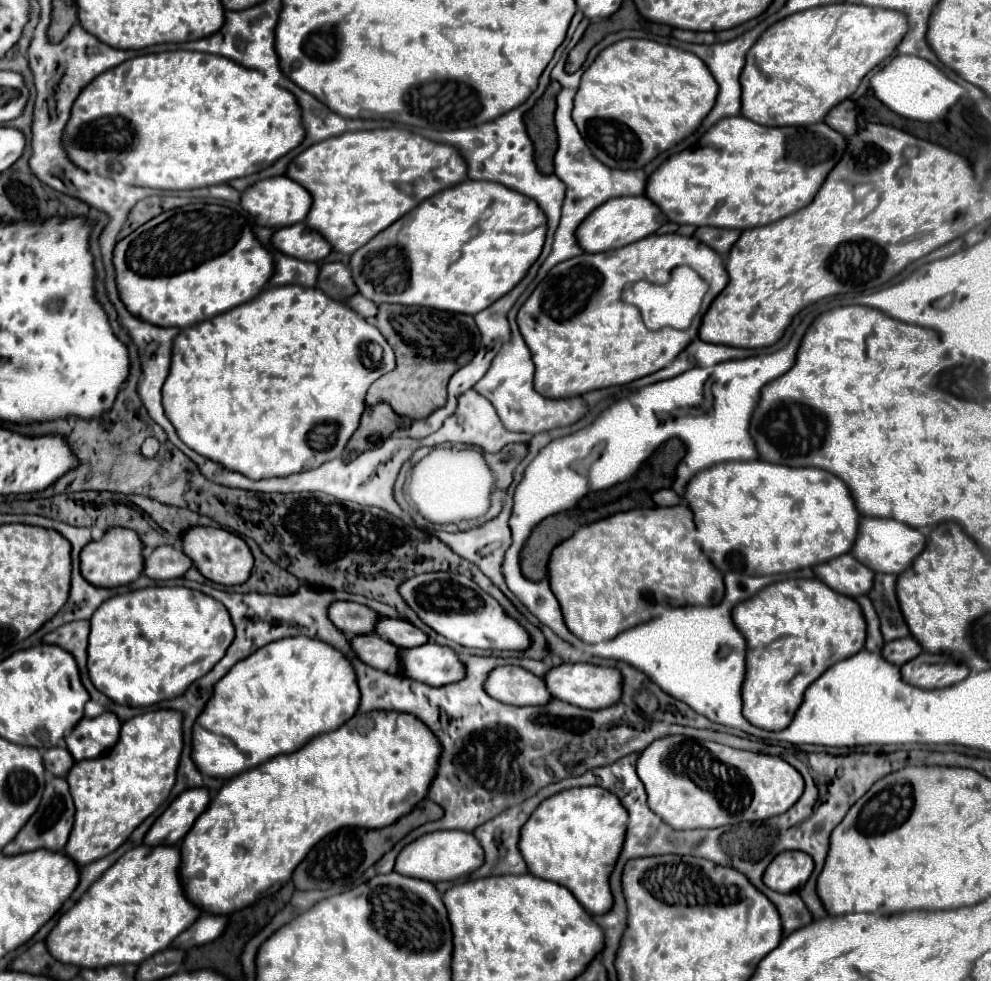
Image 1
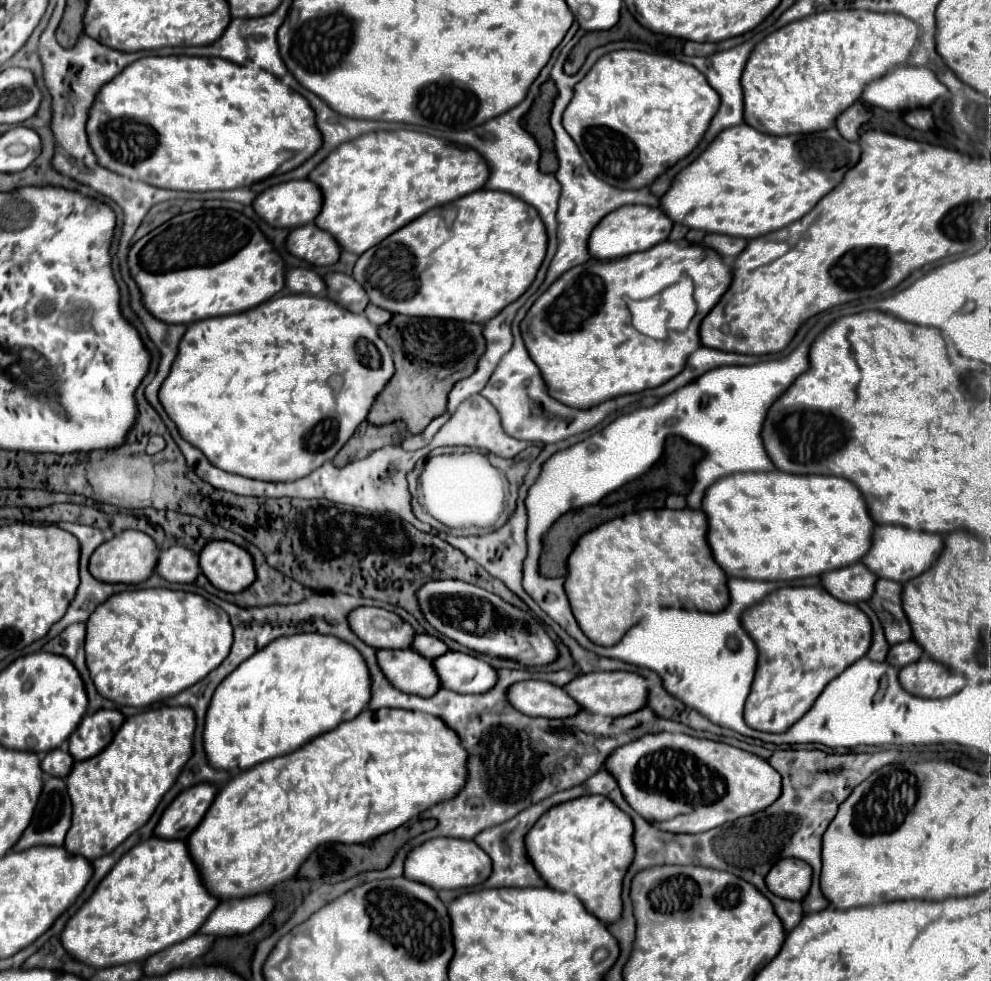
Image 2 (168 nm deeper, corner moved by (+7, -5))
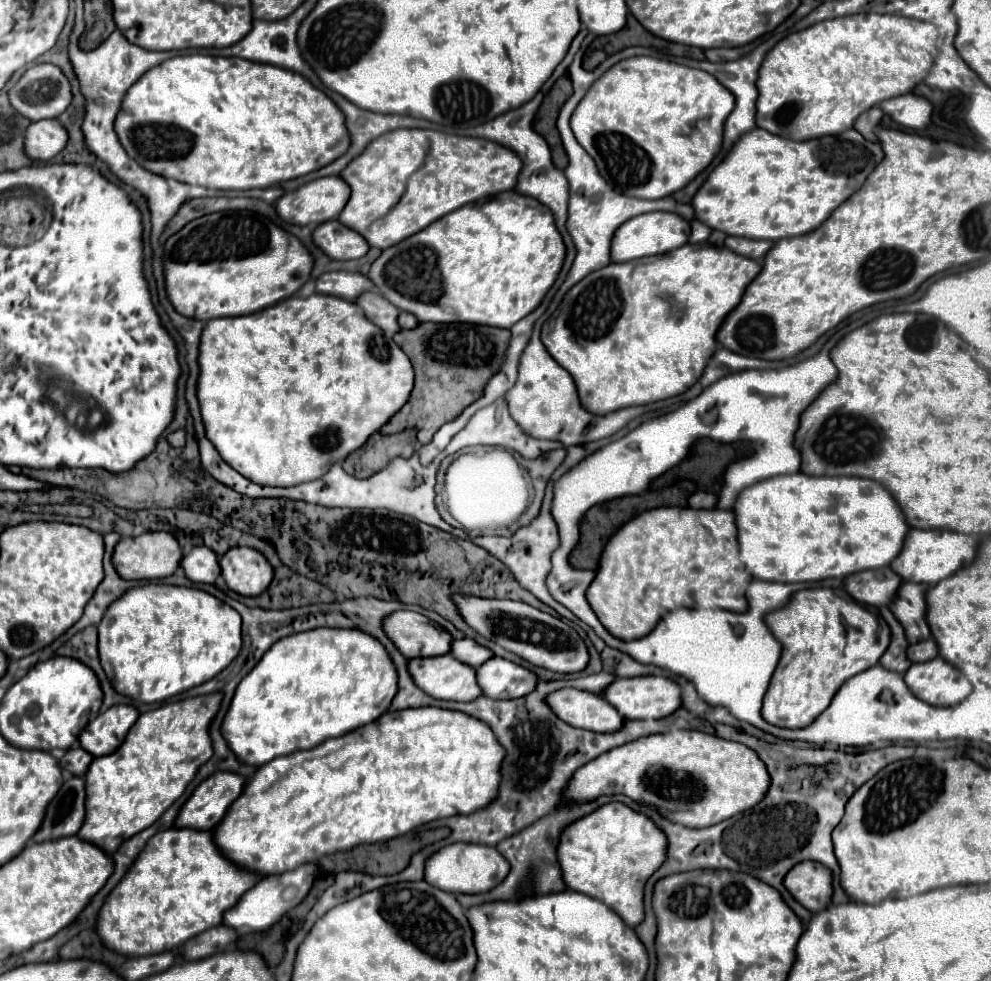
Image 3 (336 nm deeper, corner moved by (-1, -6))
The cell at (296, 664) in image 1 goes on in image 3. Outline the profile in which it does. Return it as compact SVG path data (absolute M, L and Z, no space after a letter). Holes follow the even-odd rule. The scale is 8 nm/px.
M317 628L317 630L309 630L309 632L299 632L299 634L293 634L289 638L281 638L281 642L275 642L261 658L261 662L257 662L257 666L239 682L235 694L233 694L233 700L229 704L229 710L223 718L223 724L221 724L221 734L227 742L227 746L233 750L233 754L237 756L239 762L245 762L245 756L247 756L247 764L249 766L263 766L267 762L271 762L273 758L277 756L285 756L285 754L291 754L291 752L297 752L297 750L309 750L309 748L315 748L317 744L325 742L327 738L335 738L339 734L347 734L363 724L369 724L373 720L377 720L383 712L387 712L389 708L389 702L393 700L393 694L397 692L397 672L395 672L395 666L389 658L389 654L385 652L385 648L375 640L375 638L369 638L369 634L361 634L359 630L337 630L337 628Z

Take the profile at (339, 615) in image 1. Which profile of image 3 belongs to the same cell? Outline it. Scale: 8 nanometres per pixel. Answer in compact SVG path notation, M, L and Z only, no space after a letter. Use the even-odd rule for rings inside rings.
M409 610L393 612L383 618L383 630L405 658L441 656L449 652L451 636L423 614Z

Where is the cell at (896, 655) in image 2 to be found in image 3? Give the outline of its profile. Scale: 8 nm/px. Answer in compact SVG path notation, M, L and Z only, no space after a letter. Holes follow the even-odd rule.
M927 638L925 642L917 642L917 644L911 644L907 648L907 658L911 662L927 662L931 658L937 656L937 644L933 638Z

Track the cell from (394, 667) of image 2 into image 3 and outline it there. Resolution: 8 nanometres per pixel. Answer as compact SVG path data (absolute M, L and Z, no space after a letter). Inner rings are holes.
M451 654L407 660L413 682L429 696L439 700L469 702L481 696L475 680L475 668L457 662Z

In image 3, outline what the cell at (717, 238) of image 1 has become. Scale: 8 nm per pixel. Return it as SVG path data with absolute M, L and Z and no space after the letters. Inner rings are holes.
M727 236L725 246L745 258L751 260L763 260L767 250L773 246L769 240L749 240L749 238L737 238L737 236Z

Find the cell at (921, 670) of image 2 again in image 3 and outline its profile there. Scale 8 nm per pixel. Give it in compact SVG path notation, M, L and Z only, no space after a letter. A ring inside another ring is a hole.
M939 656L929 662L911 664L905 672L905 684L919 700L935 706L959 704L973 690L967 676Z

